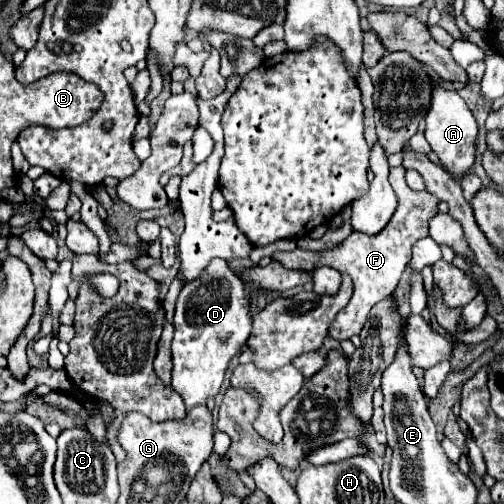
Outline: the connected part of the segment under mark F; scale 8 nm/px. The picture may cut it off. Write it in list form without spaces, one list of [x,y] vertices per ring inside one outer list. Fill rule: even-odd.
[[[404,167],[390,169],[390,183],[398,198],[398,209],[392,215],[392,219],[388,221],[388,225],[384,227],[384,231],[380,231],[378,235],[370,237],[370,235],[354,231],[348,239],[344,239],[342,243],[338,243],[336,247],[332,247],[328,251],[318,253],[318,251],[308,251],[308,249],[296,247],[294,251],[276,251],[272,255],[274,261],[278,261],[282,267],[288,267],[288,269],[312,271],[316,265],[328,265],[328,267],[334,267],[352,277],[354,295],[352,295],[350,303],[336,315],[334,323],[330,325],[330,337],[334,337],[336,341],[346,341],[354,335],[360,335],[370,309],[380,299],[386,299],[394,293],[404,267],[412,259],[414,243],[420,241],[422,237],[428,237],[428,219],[438,213],[438,209],[436,209],[438,199],[434,195],[430,195],[428,191],[422,191],[422,193],[412,191],[408,187],[404,175],[406,175]]]

